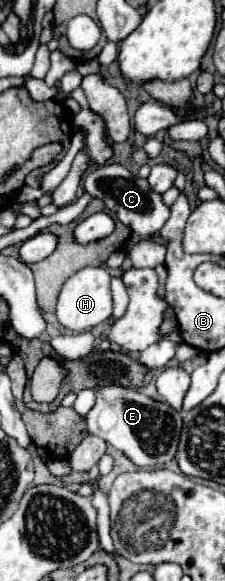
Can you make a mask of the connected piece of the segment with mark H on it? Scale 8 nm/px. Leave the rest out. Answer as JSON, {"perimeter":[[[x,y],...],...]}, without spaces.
{"perimeter":[[[96,266],[96,268],[78,270],[74,276],[70,276],[58,296],[56,316],[58,316],[58,322],[72,332],[84,332],[110,320],[112,318],[112,292],[110,292],[108,270],[104,266]]]}

